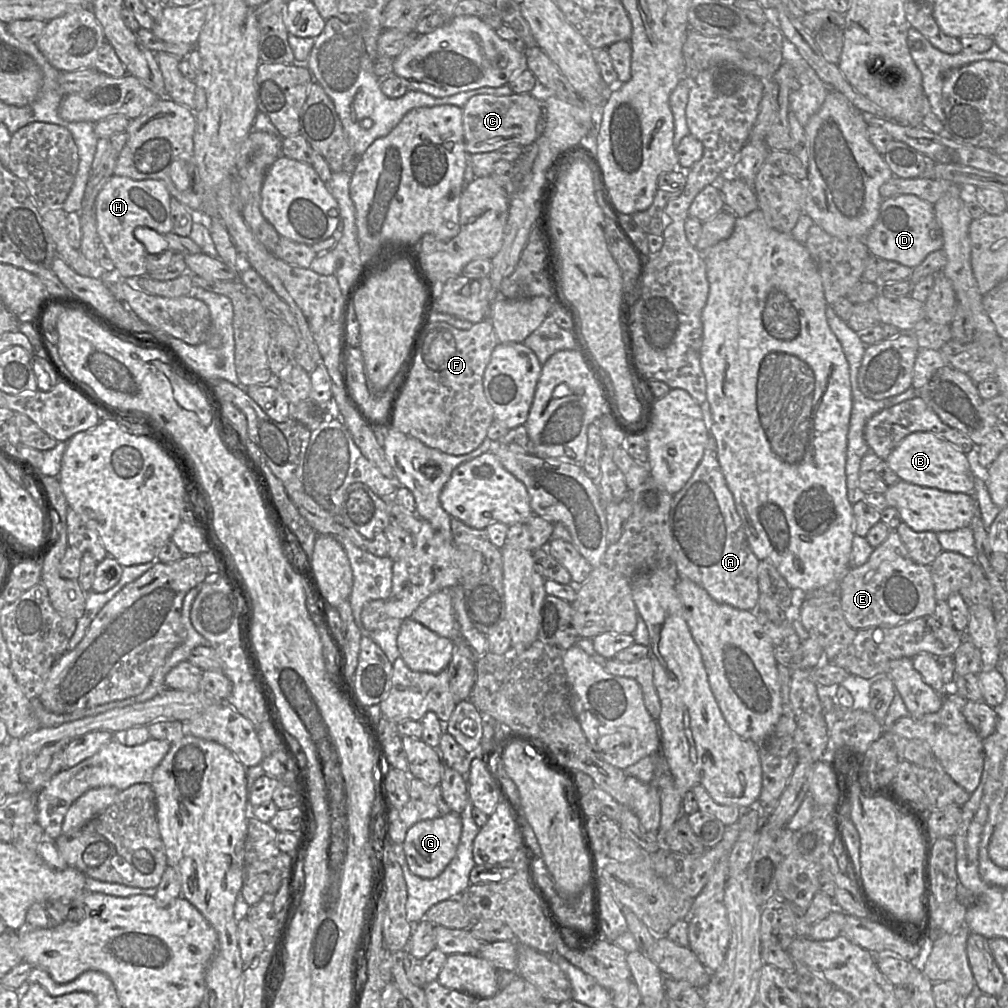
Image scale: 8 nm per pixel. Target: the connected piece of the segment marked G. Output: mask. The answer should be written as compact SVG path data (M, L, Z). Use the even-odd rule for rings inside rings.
M455 812L414 824L407 831L405 840L402 843L409 870L414 875L424 879L433 879L439 876L454 858L461 833L461 815Z

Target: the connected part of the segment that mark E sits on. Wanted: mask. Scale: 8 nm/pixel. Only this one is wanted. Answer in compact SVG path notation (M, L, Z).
M892 530L861 566L849 569L840 585L841 608L853 629L892 627L935 612L937 600L929 565L913 562L899 534Z

